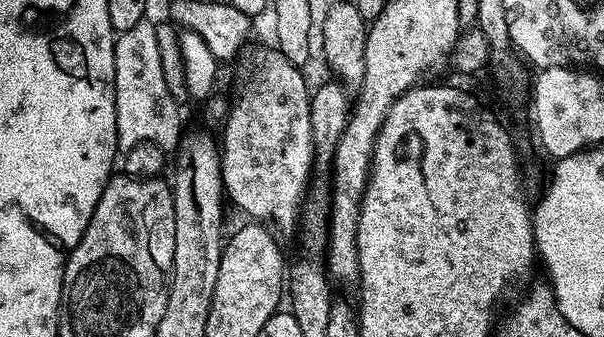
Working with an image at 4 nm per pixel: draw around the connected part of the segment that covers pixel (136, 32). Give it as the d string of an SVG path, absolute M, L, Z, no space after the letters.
M143 18L136 26L119 34L114 42L114 94L116 95L116 125L118 148L131 150L142 142L156 143L167 153L177 150L184 133L178 113L179 102L170 95L167 79L160 59L159 43L156 42L155 22Z

